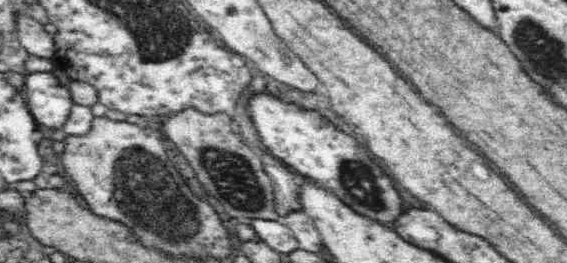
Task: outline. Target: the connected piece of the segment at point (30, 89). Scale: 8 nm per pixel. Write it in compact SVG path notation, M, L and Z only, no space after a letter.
M27 72L23 92L27 96L27 106L41 130L45 130L45 126L63 128L73 100L69 96L69 90L61 88L55 76L49 72Z

